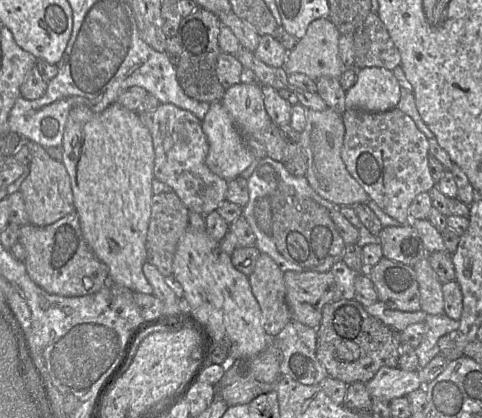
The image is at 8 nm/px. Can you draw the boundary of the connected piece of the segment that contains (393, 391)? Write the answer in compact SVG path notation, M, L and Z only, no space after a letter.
M381 367L375 376L366 383L371 397L390 402L404 397L412 391L424 387L418 371L405 371L399 367Z

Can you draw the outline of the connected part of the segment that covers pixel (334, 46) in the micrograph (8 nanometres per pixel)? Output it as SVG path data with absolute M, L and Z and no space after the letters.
M329 18L312 21L303 38L287 53L283 65L286 73L301 73L314 81L321 77L339 79L343 72L339 56L340 35Z

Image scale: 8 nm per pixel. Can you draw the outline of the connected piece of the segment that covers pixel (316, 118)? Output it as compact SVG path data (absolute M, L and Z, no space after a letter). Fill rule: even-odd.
M327 108L323 111L306 110L306 126L300 133L299 144L307 157L305 174L309 185L322 198L339 206L367 204L371 200L362 186L348 172L341 150L344 141L345 127L342 116Z

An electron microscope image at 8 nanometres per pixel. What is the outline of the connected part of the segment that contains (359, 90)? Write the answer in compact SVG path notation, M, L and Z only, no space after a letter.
M379 67L358 69L355 84L346 91L346 109L372 113L395 109L400 100L400 88L391 70Z

